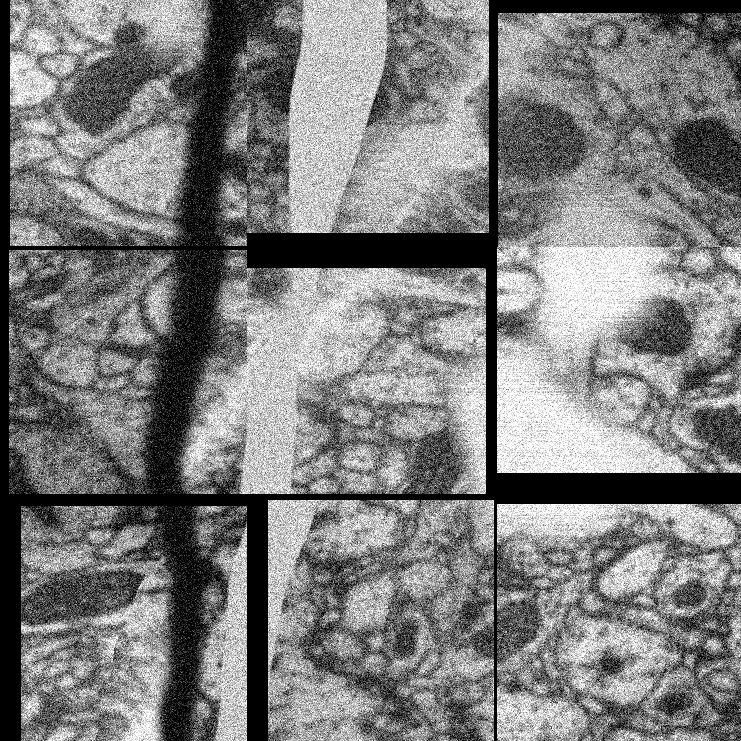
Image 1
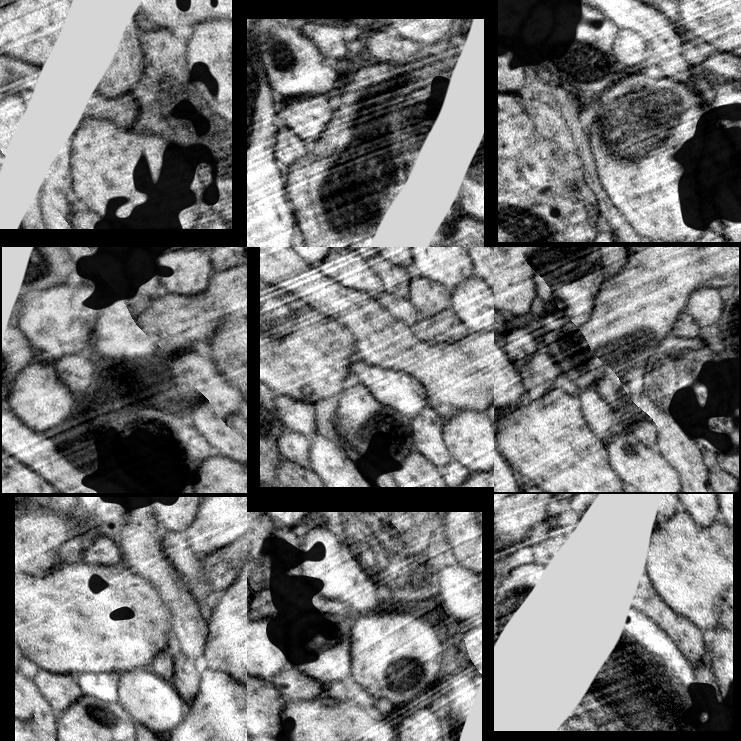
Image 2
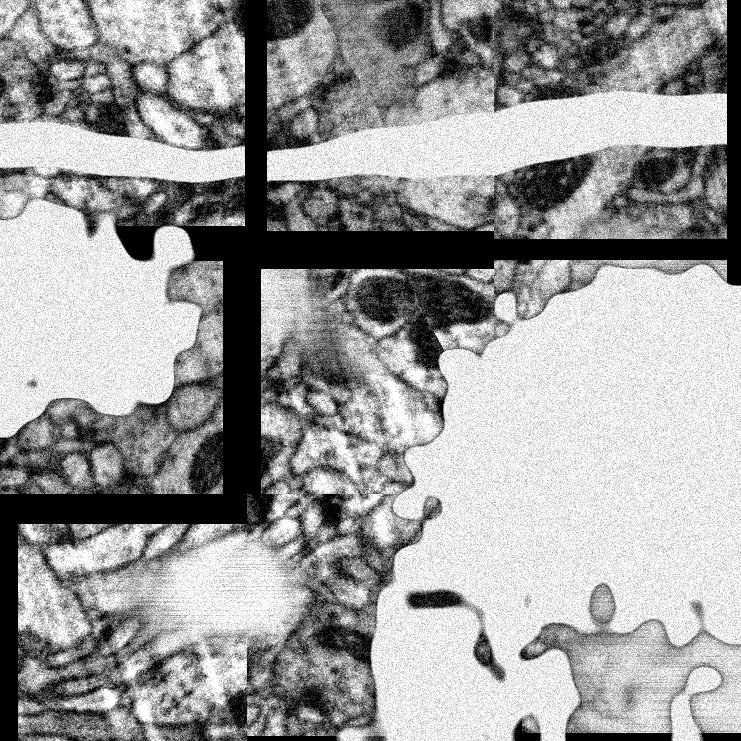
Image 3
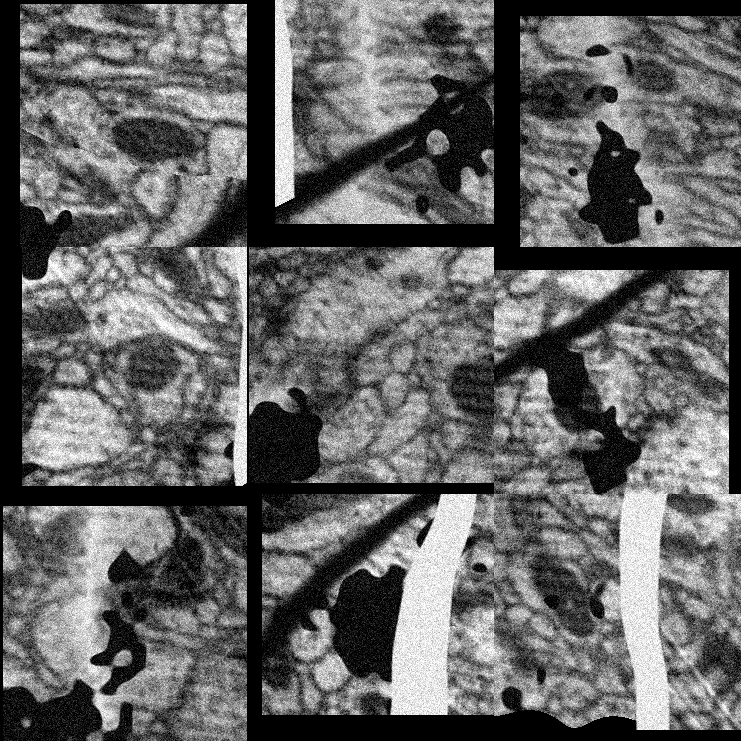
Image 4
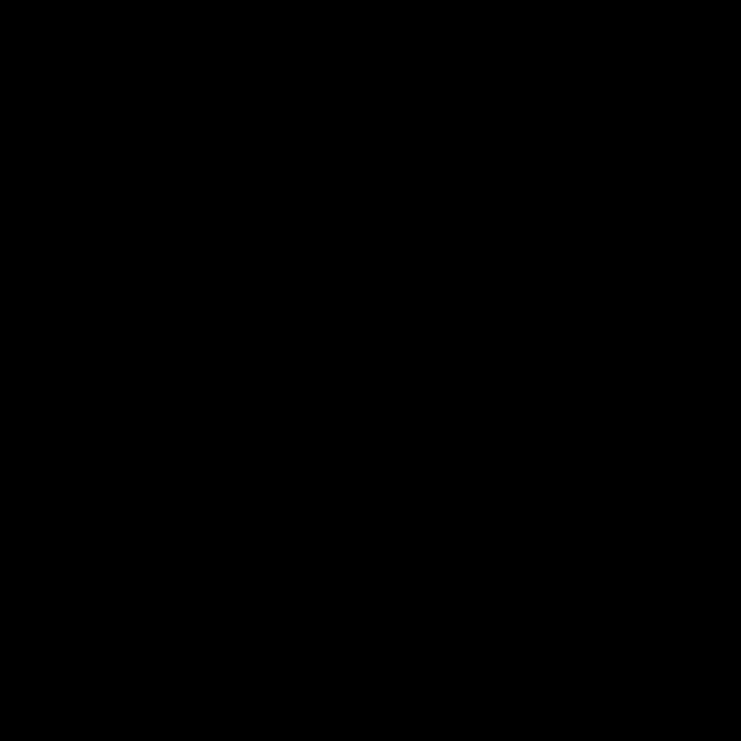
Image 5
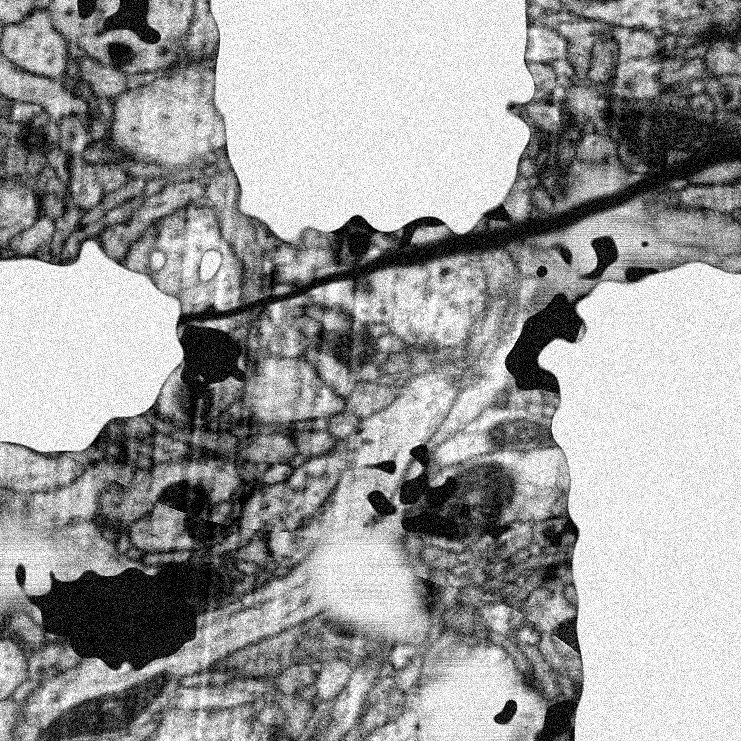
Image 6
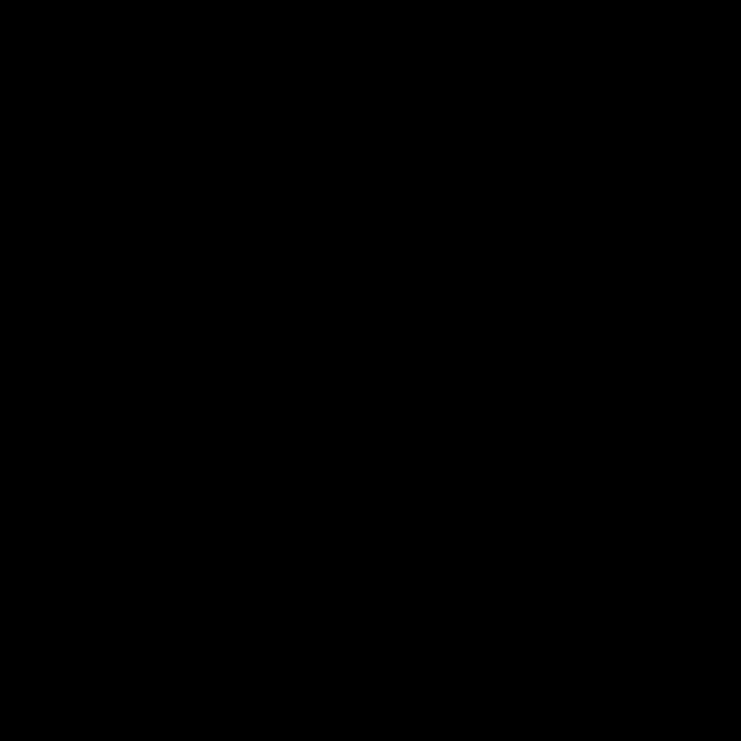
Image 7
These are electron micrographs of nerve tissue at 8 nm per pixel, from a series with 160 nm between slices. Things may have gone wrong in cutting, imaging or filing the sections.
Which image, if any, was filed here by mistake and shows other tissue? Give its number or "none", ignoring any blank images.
2

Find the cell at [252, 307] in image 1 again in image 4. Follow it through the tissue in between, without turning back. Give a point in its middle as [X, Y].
[487, 512]

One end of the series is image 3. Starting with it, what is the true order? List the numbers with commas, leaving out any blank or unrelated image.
3, 6, 4, 1

